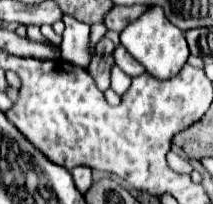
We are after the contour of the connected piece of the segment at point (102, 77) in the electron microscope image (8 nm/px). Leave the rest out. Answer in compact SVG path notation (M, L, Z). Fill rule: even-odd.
M94 55L94 59L88 65L88 73L94 77L100 91L106 91L110 87L110 69L112 69L112 65L114 65L112 55L106 55L106 57Z

